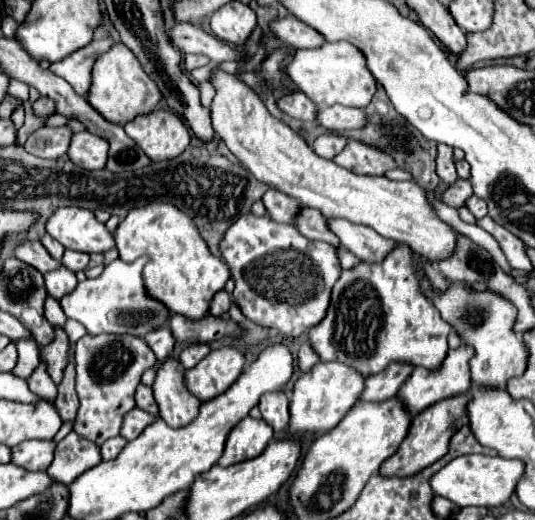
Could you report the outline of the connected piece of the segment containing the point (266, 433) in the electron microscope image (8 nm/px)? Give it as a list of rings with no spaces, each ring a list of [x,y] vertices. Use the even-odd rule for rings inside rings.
[[[246,416],[230,432],[230,436],[226,440],[224,454],[220,456],[218,464],[226,468],[232,464],[250,460],[254,456],[260,456],[272,436],[274,436],[272,426],[268,426],[264,420],[254,420],[254,418]]]

